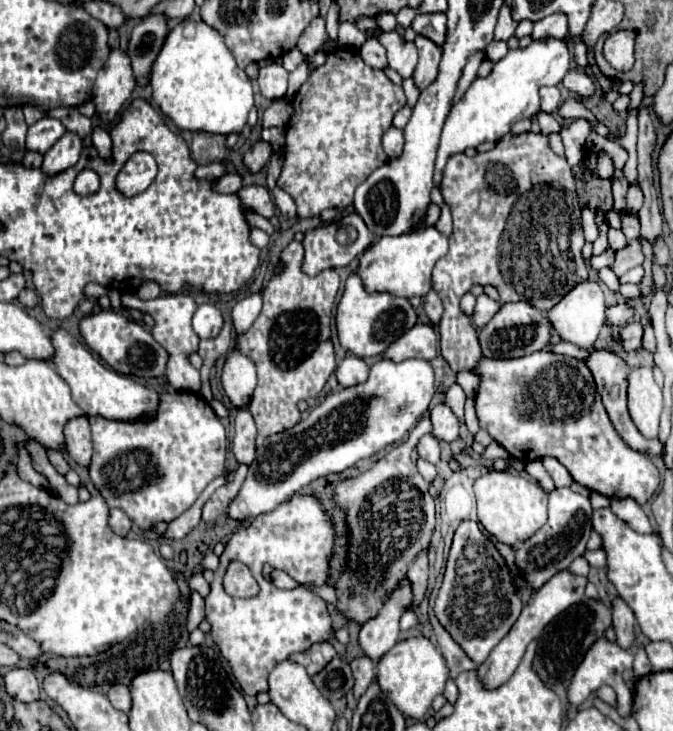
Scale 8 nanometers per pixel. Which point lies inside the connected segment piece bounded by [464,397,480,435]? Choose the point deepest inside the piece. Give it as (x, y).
(471, 420)

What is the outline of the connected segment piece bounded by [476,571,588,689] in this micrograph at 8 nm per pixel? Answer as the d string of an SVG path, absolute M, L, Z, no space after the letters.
M560 571L556 573L548 583L544 583L536 593L534 597L526 603L526 607L522 609L522 615L518 617L518 621L514 623L514 627L510 629L510 633L490 651L488 659L476 669L478 671L478 679L484 687L488 689L496 689L500 687L502 683L506 683L512 673L516 671L520 659L524 657L524 651L528 647L528 643L536 637L540 637L540 633L544 631L544 627L556 617L560 615L562 611L566 611L570 605L578 603L582 597L584 597L584 587L586 587L588 579L586 577L578 577L578 575L572 575L570 571Z

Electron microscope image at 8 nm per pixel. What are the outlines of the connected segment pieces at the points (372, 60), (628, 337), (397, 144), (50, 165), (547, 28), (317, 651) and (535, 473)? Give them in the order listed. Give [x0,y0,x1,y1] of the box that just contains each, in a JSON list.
[[360,37,388,69],[620,323,644,351],[382,127,404,159],[42,131,82,175],[532,13,568,39],[288,641,336,677],[526,459,554,493]]

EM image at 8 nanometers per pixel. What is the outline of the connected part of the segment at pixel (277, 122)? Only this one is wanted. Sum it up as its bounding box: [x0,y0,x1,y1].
[262,99,294,127]

